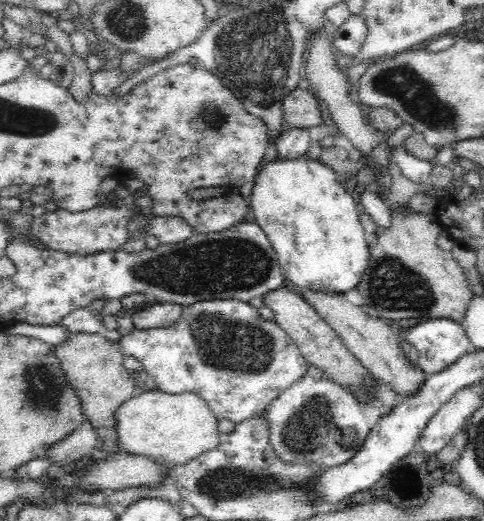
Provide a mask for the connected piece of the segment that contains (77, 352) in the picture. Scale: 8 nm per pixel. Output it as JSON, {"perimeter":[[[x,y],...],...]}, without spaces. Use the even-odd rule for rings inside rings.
{"perimeter":[[[67,333],[67,339],[53,351],[91,426],[96,431],[116,428],[114,416],[117,409],[138,391],[131,372],[124,367],[124,356],[118,344],[97,333]]]}

